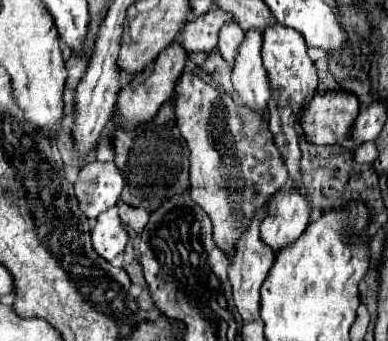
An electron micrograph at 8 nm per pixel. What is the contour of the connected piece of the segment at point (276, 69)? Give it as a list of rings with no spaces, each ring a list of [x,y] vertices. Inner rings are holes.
[[[271,24],[263,30],[263,48],[261,56],[265,62],[269,86],[271,86],[271,100],[269,100],[269,130],[275,138],[275,146],[279,148],[279,154],[283,154],[285,168],[289,172],[289,184],[301,186],[301,170],[299,170],[299,114],[303,112],[303,106],[307,100],[313,98],[317,92],[317,70],[315,64],[307,56],[305,38],[295,32],[287,30],[279,24]]]

